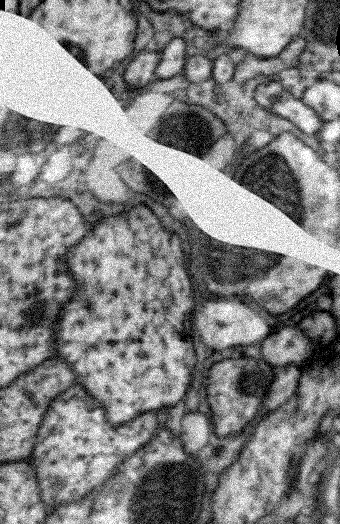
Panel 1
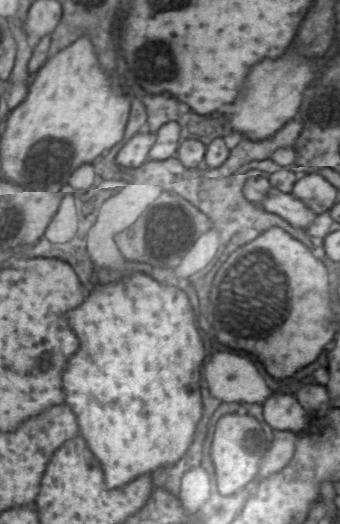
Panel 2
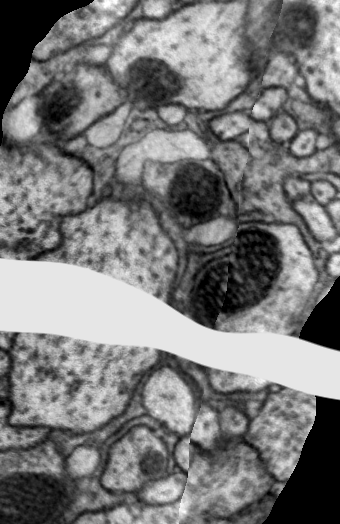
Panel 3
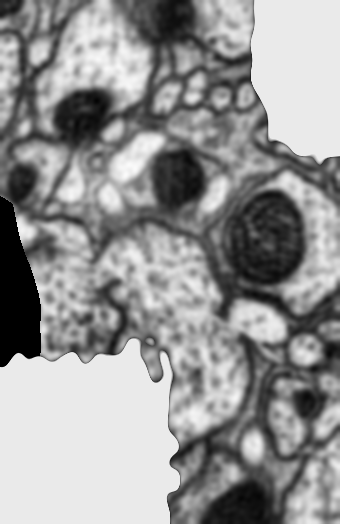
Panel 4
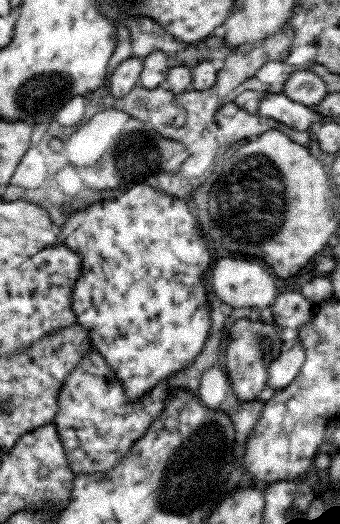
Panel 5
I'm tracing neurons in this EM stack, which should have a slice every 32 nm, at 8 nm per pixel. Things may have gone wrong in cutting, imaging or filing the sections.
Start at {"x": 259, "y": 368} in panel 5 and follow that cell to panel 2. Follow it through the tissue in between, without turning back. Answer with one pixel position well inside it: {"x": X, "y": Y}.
{"x": 238, "y": 446}

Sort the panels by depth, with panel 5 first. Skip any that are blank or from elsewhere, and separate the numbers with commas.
5, 4, 3, 2, 1

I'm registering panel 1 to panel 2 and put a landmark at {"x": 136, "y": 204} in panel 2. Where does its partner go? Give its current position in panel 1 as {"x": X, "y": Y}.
{"x": 147, "y": 116}

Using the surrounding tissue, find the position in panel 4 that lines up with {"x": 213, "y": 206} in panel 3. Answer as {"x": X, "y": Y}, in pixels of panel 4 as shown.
{"x": 198, "y": 178}

